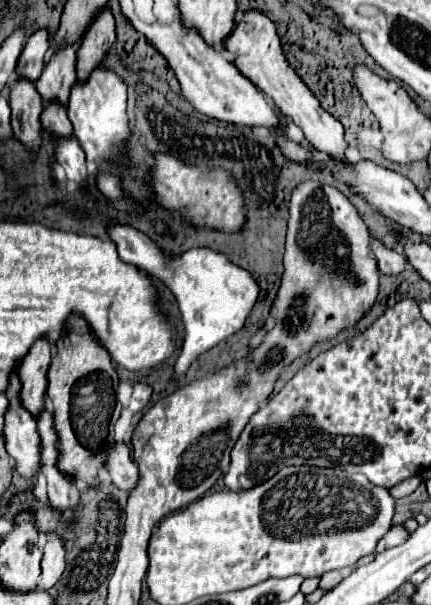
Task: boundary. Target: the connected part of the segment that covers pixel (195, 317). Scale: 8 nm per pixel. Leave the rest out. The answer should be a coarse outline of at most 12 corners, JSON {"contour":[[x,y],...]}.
{"contour":[[112,226],[124,262],[162,280],[186,336],[174,382],[244,326],[260,294],[248,270],[210,248],[168,256]]}

